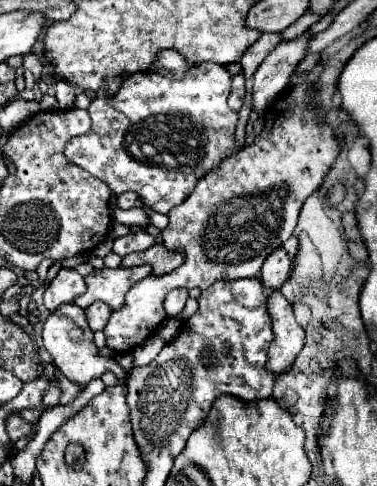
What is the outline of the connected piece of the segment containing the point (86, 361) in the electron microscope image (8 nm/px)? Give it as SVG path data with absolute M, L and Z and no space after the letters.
M62 304L60 308L56 308L54 312L50 312L50 316L44 322L44 330L42 330L42 340L44 340L44 348L50 352L54 366L72 382L78 382L82 386L86 386L92 378L100 378L106 370L112 370L114 374L118 374L122 368L120 364L116 364L112 358L102 358L96 352L94 340L92 340L92 330L86 324L86 316L84 310L78 308L76 304Z

